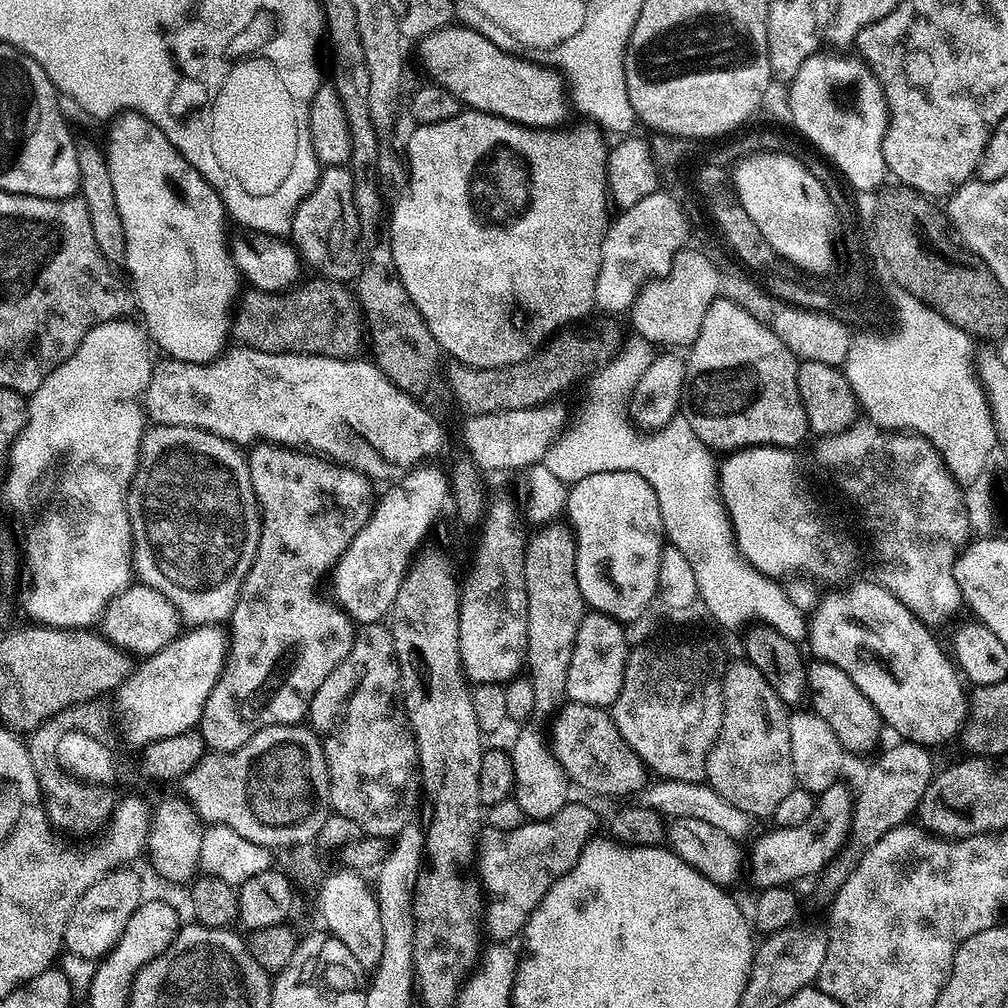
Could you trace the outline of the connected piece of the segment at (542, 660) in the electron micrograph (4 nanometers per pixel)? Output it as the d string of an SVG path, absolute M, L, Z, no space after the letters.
M546 524L539 531L541 533L527 543L524 556L524 581L528 599L526 676L534 686L534 706L540 714L555 713L565 703L570 654L574 654L574 638L586 614L586 605L578 590L576 577L576 539L561 524Z

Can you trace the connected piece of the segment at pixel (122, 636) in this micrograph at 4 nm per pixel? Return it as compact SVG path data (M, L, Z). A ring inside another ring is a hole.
M133 583L127 591L117 596L102 617L102 635L110 641L116 642L127 651L135 652L140 658L153 656L158 650L165 648L176 637L181 635L182 617L175 608L158 590L149 584Z

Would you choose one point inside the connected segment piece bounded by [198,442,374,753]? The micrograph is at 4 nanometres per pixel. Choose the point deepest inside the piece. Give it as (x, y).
(283, 642)

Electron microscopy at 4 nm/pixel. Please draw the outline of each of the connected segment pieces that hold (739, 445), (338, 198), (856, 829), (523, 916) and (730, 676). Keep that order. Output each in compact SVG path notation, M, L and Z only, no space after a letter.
M715 300L702 318L698 338L686 352L682 414L702 443L710 450L717 448L720 454L757 446L795 449L795 444L810 436L802 394L798 394L799 369L798 358L771 324L762 323L759 316L751 316L733 300Z
M328 166L320 173L312 193L301 200L296 213L292 215L291 243L296 245L296 251L305 265L317 268L321 277L337 282L355 281L360 271L360 253L358 251L358 214L354 210L354 182L352 172L346 166Z
M896 742L893 748L888 748L864 772L864 781L854 792L850 840L857 844L857 849L868 848L882 834L909 823L915 813L918 802L930 786L934 775L932 756L927 747L922 744Z
M569 802L549 820L528 820L505 832L483 829L478 845L478 871L486 891L484 927L493 941L508 942L511 936L523 933L538 902L546 898L546 890L580 861L585 846L597 835L599 824L594 809Z
M747 662L729 663L724 674L722 730L708 755L706 783L750 818L771 818L782 798L797 787L790 754L789 715L770 682L762 678L762 670Z

